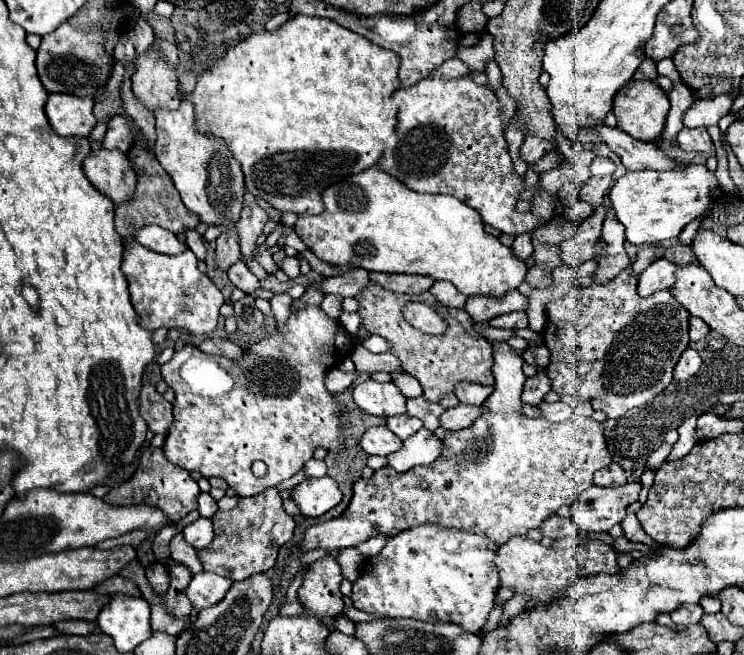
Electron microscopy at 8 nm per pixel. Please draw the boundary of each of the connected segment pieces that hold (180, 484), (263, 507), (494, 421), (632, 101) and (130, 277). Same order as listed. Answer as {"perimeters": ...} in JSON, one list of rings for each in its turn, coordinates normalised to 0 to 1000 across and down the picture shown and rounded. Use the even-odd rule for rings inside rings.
{"perimeters":[[[[199,682],[191,698],[188,710],[183,713],[180,725],[172,734],[156,737],[145,756],[140,759],[140,768],[145,771],[204,771],[215,777],[230,797],[245,794],[255,780],[265,777],[265,759],[269,754],[265,736],[258,731],[250,716],[242,716],[239,710],[228,707],[220,698],[218,682]]],[[[358,747],[349,756],[328,759],[309,780],[293,779],[285,789],[288,823],[280,838],[266,841],[266,853],[274,872],[301,878],[312,887],[328,887],[341,875],[355,875],[368,866],[374,838],[392,823],[395,792],[379,777],[379,762],[374,747]]],[[[664,524],[661,569],[667,588],[664,600],[653,612],[656,627],[648,631],[634,646],[634,652],[602,661],[602,667],[597,670],[597,692],[583,707],[554,713],[546,722],[532,722],[524,713],[513,713],[503,719],[497,731],[481,731],[473,740],[476,753],[465,780],[452,792],[417,802],[401,832],[403,841],[454,841],[462,835],[478,835],[500,823],[503,817],[532,817],[543,808],[554,808],[570,798],[586,798],[594,808],[645,814],[659,820],[669,832],[677,832],[685,820],[707,817],[712,808],[723,805],[755,771],[769,771],[769,765],[774,765],[782,750],[796,744],[798,719],[817,713],[823,704],[809,649],[793,637],[782,643],[739,646],[734,640],[712,640],[699,634],[699,600],[707,573],[702,569],[702,548],[680,524]],[[602,670],[610,670],[613,679],[605,679]]],[[[849,121],[844,130],[839,130],[839,136],[828,142],[825,160],[823,160],[823,173],[831,182],[831,197],[863,215],[882,215],[887,209],[895,188],[898,166],[901,166],[901,157],[898,157],[895,139],[882,124],[868,124],[868,121]]],[[[172,371],[164,417],[172,429],[175,456],[185,481],[185,493],[194,502],[247,502],[258,511],[280,511],[290,499],[296,466],[301,463],[293,438],[266,414],[263,389],[250,380],[242,389],[218,389],[194,380],[188,371]]]]}

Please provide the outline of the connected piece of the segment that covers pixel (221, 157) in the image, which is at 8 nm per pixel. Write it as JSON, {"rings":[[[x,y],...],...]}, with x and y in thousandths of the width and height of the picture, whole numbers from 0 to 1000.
{"rings":[[[245,154],[237,169],[212,166],[210,169],[210,243],[218,258],[231,270],[245,310],[261,322],[272,340],[288,344],[309,334],[317,340],[323,334],[328,310],[328,267],[323,249],[306,231],[301,215],[263,203],[261,194],[261,160]]]}

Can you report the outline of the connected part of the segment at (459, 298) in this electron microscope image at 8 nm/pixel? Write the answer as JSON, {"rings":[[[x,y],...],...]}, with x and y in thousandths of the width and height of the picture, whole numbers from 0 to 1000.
{"rings":[[[586,429],[578,438],[578,447],[599,469],[624,469],[626,463],[626,453],[618,444],[613,444],[613,438],[602,429]]]}

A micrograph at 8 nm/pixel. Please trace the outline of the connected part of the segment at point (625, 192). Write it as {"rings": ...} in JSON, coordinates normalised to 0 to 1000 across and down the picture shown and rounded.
{"rings":[[[917,252],[906,261],[858,261],[839,264],[820,285],[820,310],[825,319],[825,331],[839,344],[839,362],[844,371],[879,374],[887,368],[909,365],[914,353],[938,328],[944,328],[957,310],[952,292],[957,282],[965,282],[957,261],[946,252]]]}

